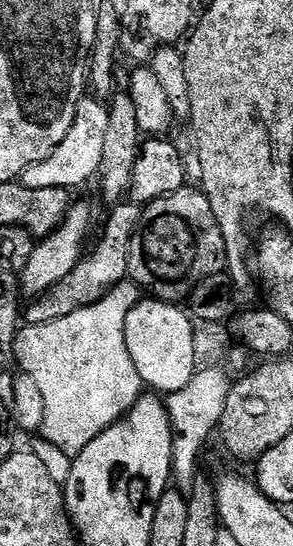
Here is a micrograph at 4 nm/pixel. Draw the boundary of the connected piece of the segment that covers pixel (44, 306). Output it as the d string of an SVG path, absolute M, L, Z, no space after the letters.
M131 200L121 201L111 210L113 210L112 216L105 224L93 252L91 249L91 252L85 253L74 268L74 272L66 276L66 280L58 280L54 288L27 303L22 318L29 327L50 324L54 320L62 320L62 316L70 316L70 312L90 308L90 304L98 304L98 300L105 298L116 285L128 278L130 244L134 240L134 232L138 232L142 210Z

